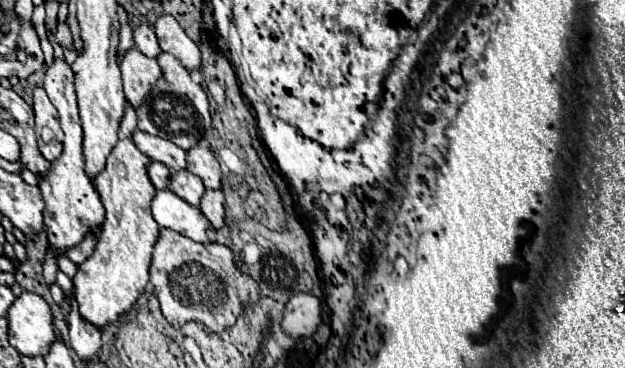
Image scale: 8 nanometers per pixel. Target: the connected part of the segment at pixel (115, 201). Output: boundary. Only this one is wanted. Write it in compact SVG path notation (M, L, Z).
M123 138L117 142L105 168L95 178L95 188L107 210L107 218L101 226L93 254L79 264L73 284L81 316L99 328L115 322L119 314L131 310L149 284L151 254L159 238L159 226L151 214L155 186L147 176L149 162L151 160L141 154L129 138Z

